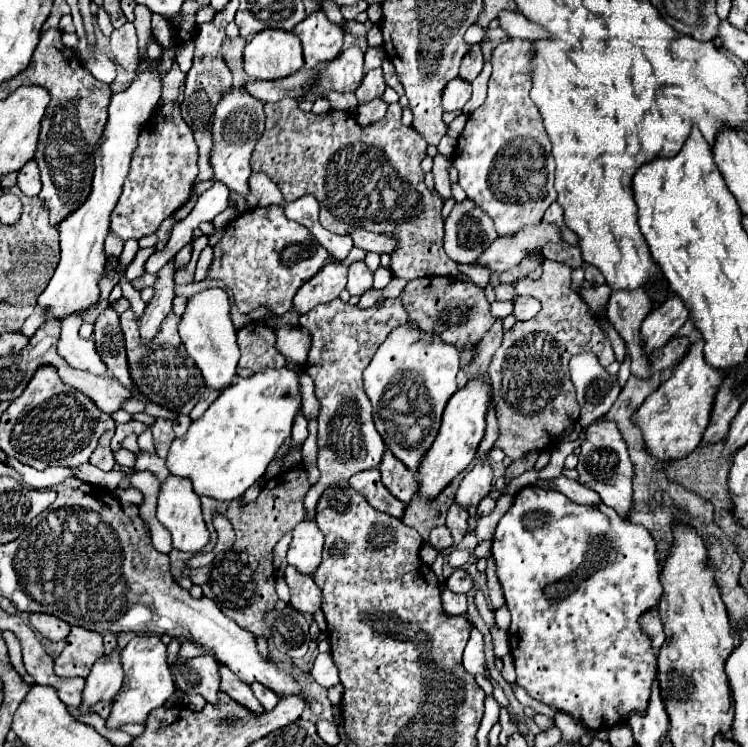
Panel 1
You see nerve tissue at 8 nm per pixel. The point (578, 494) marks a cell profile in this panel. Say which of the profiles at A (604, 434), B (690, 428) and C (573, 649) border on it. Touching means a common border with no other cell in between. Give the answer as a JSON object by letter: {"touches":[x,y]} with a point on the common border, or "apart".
{"A":{"touches":[591,490]},"B":"apart","C":{"touches":[567,497]}}

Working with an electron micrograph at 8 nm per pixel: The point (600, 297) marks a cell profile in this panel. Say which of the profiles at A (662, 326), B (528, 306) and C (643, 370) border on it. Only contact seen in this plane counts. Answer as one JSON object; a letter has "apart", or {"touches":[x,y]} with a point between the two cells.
{"A":"apart","B":"apart","C":{"touches":[607,301]}}

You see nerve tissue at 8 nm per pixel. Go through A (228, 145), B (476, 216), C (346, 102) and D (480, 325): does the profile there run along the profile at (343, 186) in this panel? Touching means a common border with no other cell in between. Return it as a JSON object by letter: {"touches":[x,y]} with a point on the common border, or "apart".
{"A":{"touches":[257,139]},"B":{"touches":[444,248]},"C":{"touches":[341,110]},"D":{"touches":[433,276]}}

